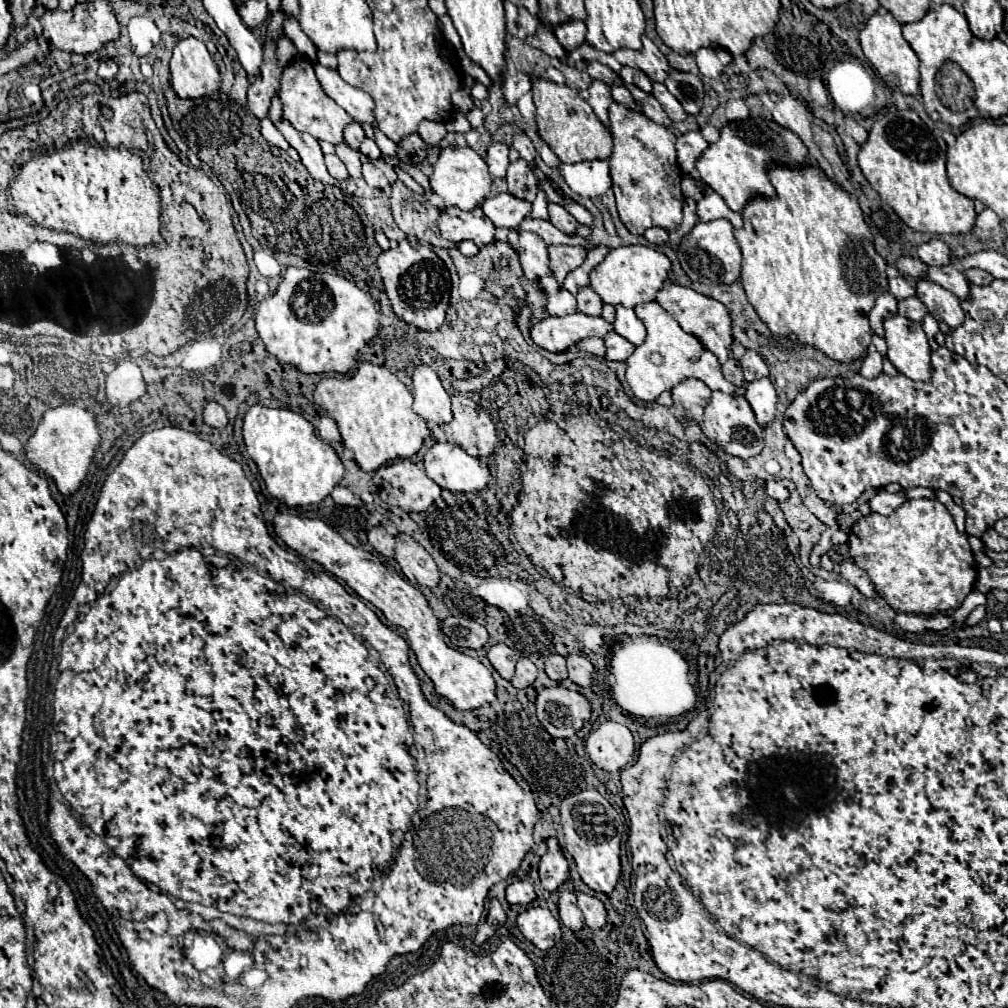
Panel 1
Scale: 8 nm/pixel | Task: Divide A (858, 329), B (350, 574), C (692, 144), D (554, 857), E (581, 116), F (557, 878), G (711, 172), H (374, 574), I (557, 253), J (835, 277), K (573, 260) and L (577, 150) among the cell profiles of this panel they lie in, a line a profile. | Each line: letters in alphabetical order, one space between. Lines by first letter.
A J
B H
C
D F
E L
G
I K

